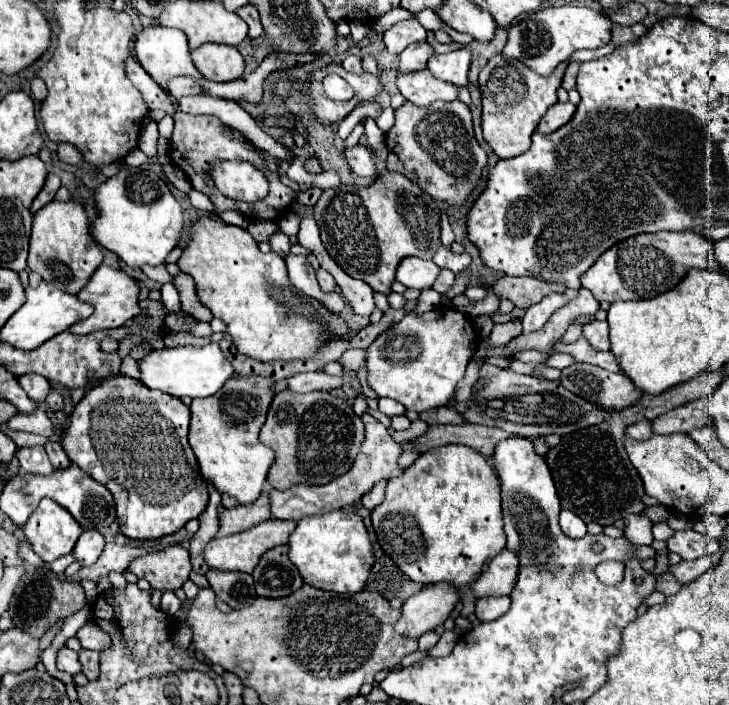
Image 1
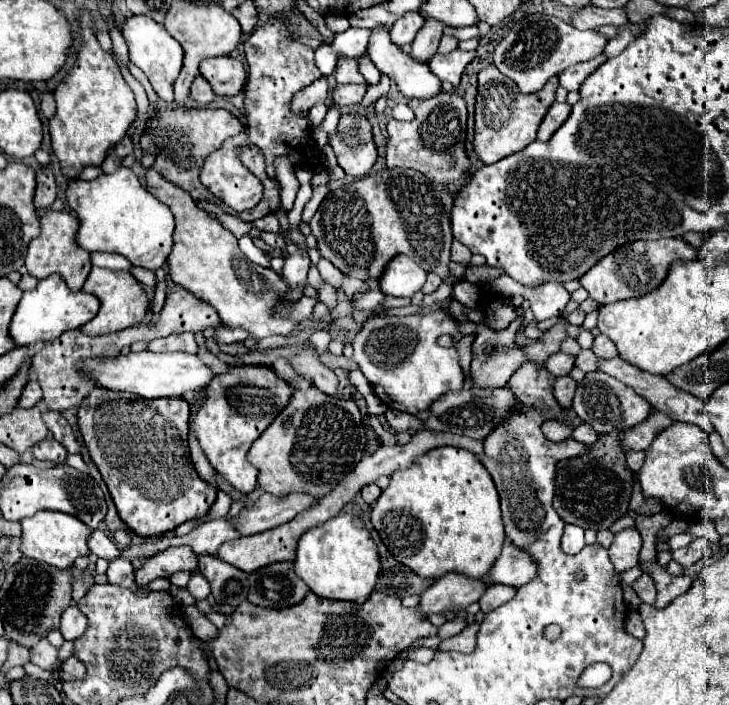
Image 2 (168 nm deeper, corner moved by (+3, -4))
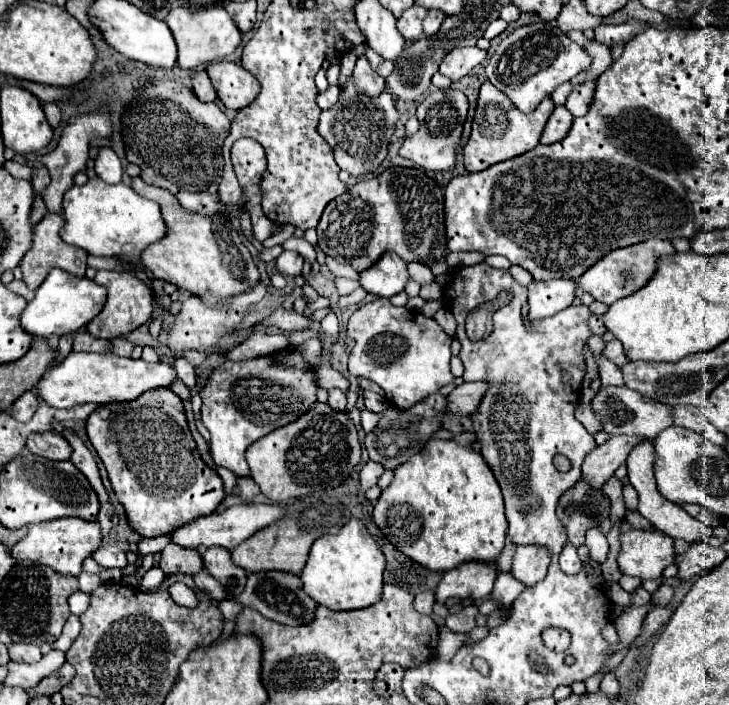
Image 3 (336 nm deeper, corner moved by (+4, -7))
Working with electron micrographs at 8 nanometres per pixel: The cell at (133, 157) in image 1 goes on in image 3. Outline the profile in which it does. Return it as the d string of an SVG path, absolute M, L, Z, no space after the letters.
M100 148L98 156L94 158L94 172L106 182L120 182L122 180L122 164L112 148Z

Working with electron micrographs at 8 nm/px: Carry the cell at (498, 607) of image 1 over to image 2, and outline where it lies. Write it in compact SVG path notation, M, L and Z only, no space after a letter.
M489 585L487 591L483 593L483 597L479 599L481 611L483 613L491 613L495 607L501 607L503 603L507 603L513 595L515 595L513 587L507 587L507 585Z

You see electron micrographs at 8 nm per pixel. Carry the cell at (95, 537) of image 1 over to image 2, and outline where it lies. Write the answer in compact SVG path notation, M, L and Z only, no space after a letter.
M95 529L91 533L91 537L87 539L87 545L89 545L89 549L91 549L93 555L103 557L107 561L113 561L119 555L119 549L115 547L115 543L101 529Z

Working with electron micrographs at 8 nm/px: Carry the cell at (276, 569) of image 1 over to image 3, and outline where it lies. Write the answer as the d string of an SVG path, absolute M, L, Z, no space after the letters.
M254 572L248 574L248 584L244 592L238 596L238 600L244 606L250 606L252 610L260 612L264 618L274 620L278 624L286 626L304 626L306 622L314 620L314 610L318 604L302 590L302 580L298 574L286 574L286 572Z

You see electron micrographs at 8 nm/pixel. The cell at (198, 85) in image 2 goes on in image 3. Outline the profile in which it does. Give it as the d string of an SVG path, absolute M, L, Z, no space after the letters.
M198 70L192 78L192 90L202 102L214 102L216 100L216 90L206 74L206 70Z

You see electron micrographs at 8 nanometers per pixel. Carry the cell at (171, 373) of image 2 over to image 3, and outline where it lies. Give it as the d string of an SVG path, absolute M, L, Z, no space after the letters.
M70 352L62 362L50 366L40 382L36 384L38 396L52 408L72 408L78 404L110 404L110 402L126 402L134 400L146 390L154 390L158 386L170 388L176 378L176 370L166 362L148 364L144 360L118 358L114 354L94 354L94 352Z

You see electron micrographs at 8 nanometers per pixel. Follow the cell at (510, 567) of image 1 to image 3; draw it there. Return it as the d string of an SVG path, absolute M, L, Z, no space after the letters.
M518 546L512 560L512 574L526 586L540 582L550 566L550 550L546 546Z

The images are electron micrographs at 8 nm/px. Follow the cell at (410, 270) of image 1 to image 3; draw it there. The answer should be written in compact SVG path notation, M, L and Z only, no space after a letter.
M394 252L384 254L374 266L370 266L370 270L360 272L358 282L366 292L376 294L380 298L390 298L402 292L408 282L406 262Z

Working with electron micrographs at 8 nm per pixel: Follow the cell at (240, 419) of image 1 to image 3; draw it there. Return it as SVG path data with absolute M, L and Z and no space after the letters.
M286 348L252 360L228 360L216 368L206 386L200 390L202 424L212 436L210 448L214 462L232 470L236 476L250 476L244 458L246 448L276 428L294 422L318 402L318 382L314 374L318 366L330 366L330 350L322 350L322 356L316 364L310 364L300 350Z

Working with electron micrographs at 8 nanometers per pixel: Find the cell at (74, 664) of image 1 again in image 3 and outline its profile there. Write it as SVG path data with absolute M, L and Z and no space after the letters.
M12 642L8 646L8 654L10 654L10 660L16 660L16 662L38 662L42 658L38 646L22 644L22 642Z

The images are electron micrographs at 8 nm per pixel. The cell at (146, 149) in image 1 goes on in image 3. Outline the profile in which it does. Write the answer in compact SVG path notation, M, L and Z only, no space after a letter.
M132 178L132 188L154 200L166 224L166 234L154 246L148 246L142 252L142 266L158 280L172 282L180 290L188 290L204 300L204 304L214 306L232 294L248 290L260 282L260 272L252 260L250 250L244 246L240 234L232 226L230 218L224 216L202 216L188 212L180 206L180 202L168 190L146 184L142 178Z

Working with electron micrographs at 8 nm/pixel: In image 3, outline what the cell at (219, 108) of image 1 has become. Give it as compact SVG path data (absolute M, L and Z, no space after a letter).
M218 4L204 6L200 10L190 10L188 6L176 6L166 16L166 22L178 44L178 66L184 70L192 70L200 64L210 64L232 54L240 44L240 30L234 20L226 14L226 10Z

